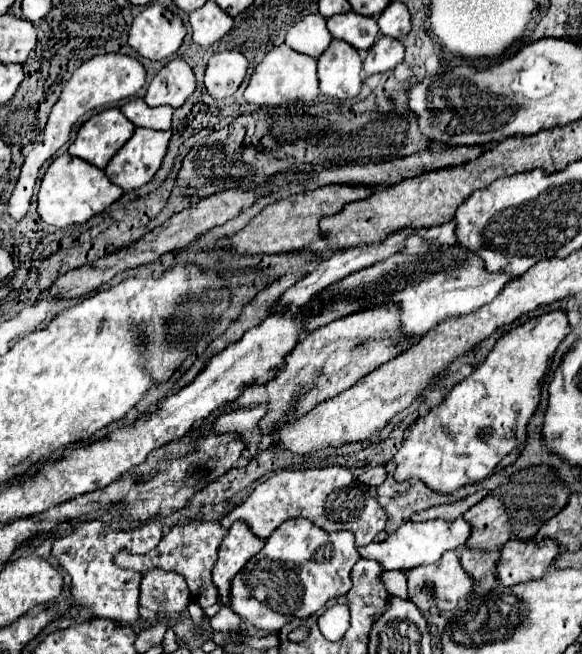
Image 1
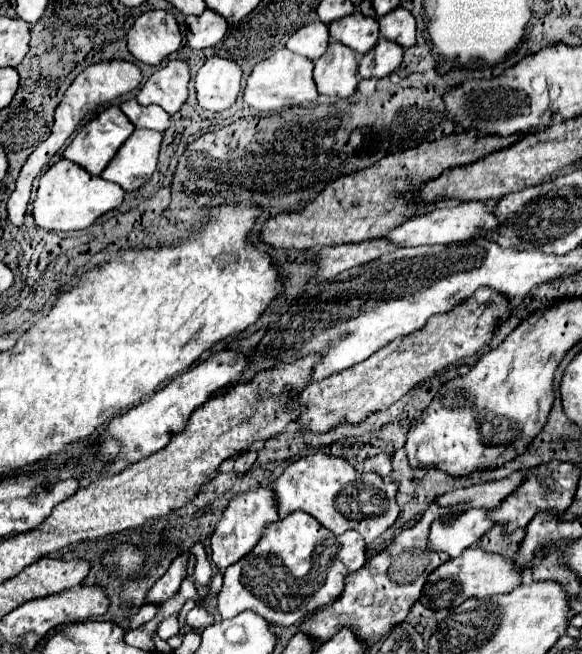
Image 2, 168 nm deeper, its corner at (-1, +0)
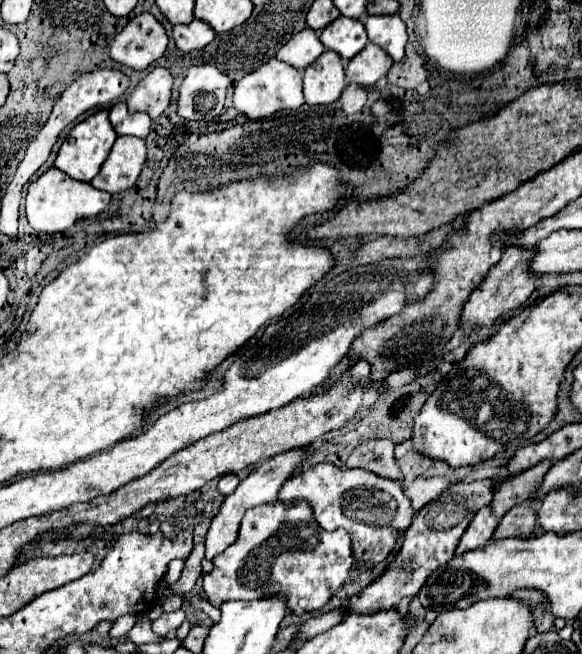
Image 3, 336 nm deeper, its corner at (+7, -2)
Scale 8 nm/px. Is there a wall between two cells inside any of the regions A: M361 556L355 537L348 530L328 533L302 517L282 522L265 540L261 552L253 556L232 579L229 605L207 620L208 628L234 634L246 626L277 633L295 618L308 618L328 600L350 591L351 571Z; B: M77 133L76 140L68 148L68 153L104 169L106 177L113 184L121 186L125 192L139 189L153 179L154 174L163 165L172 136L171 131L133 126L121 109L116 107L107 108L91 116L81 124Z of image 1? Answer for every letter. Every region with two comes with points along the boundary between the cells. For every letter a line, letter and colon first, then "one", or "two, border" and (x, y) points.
A: two, border (229, 604), (238, 615), (246, 625)
B: two, border (135, 127), (130, 137), (107, 162), (105, 169)

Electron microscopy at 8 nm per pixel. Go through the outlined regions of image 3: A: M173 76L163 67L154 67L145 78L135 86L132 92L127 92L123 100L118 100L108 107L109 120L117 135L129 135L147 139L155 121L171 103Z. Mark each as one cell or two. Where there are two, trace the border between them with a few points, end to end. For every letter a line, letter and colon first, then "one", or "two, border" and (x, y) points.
A: two, border (124, 99), (130, 112), (143, 111), (152, 120)

